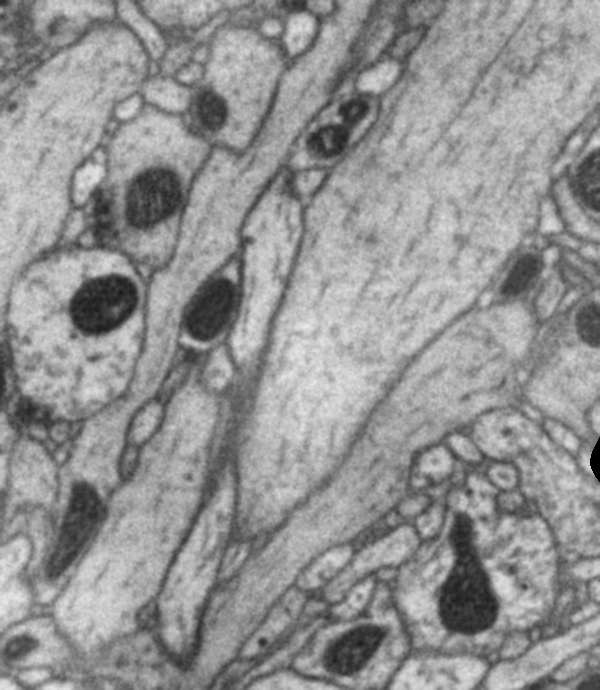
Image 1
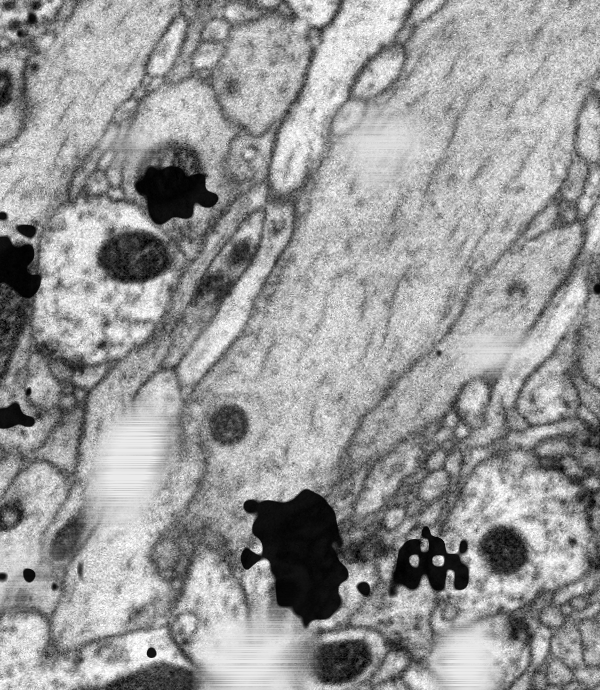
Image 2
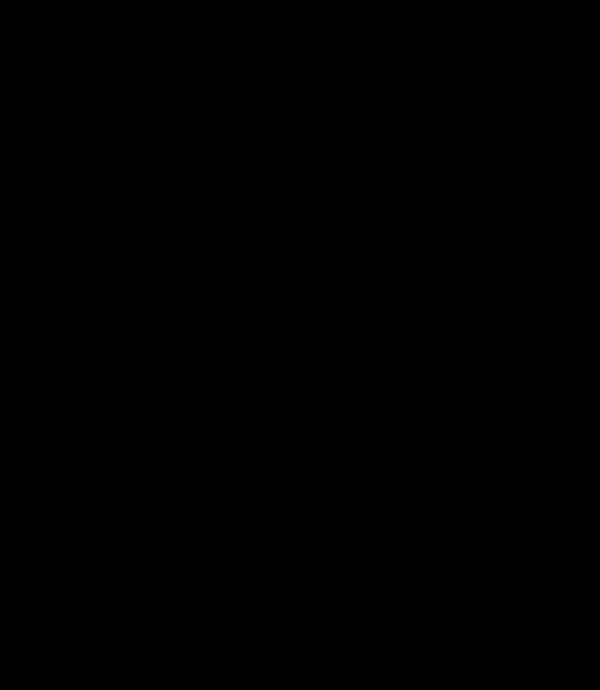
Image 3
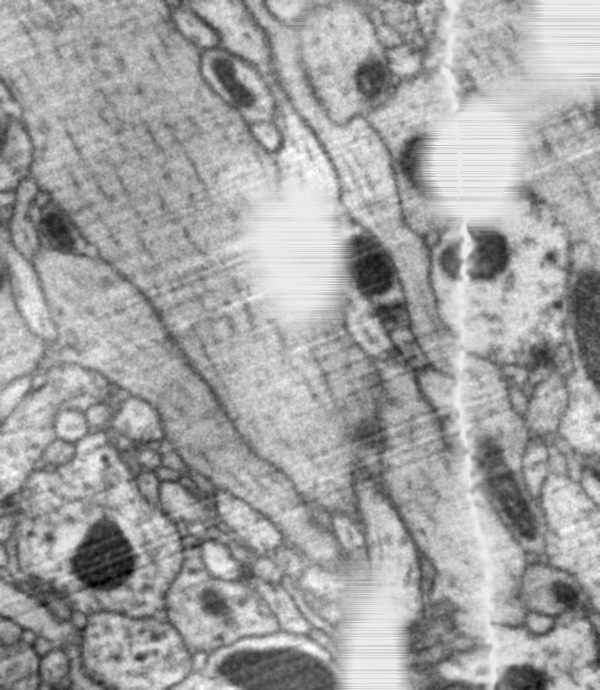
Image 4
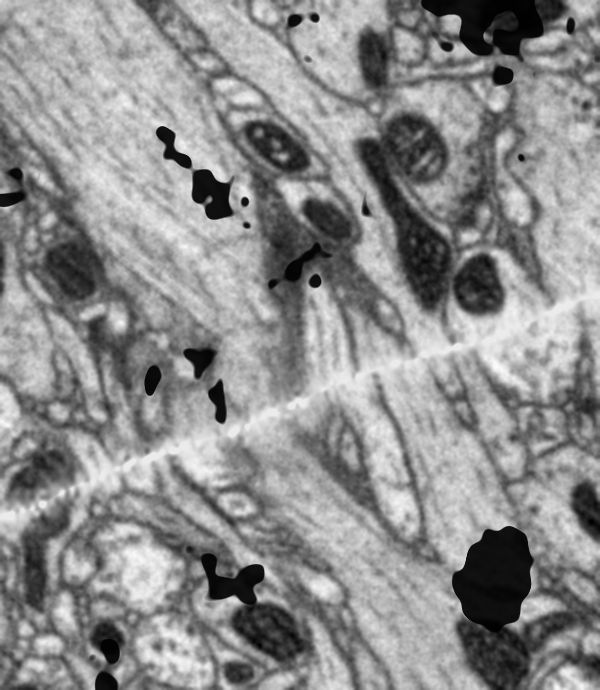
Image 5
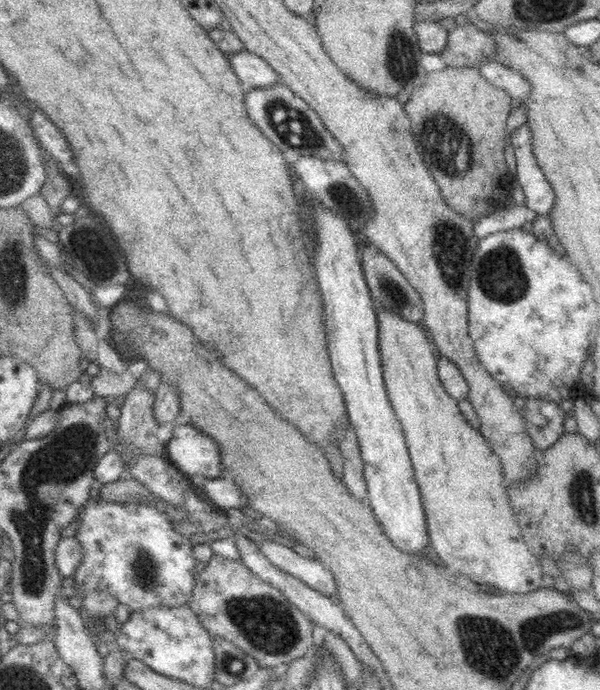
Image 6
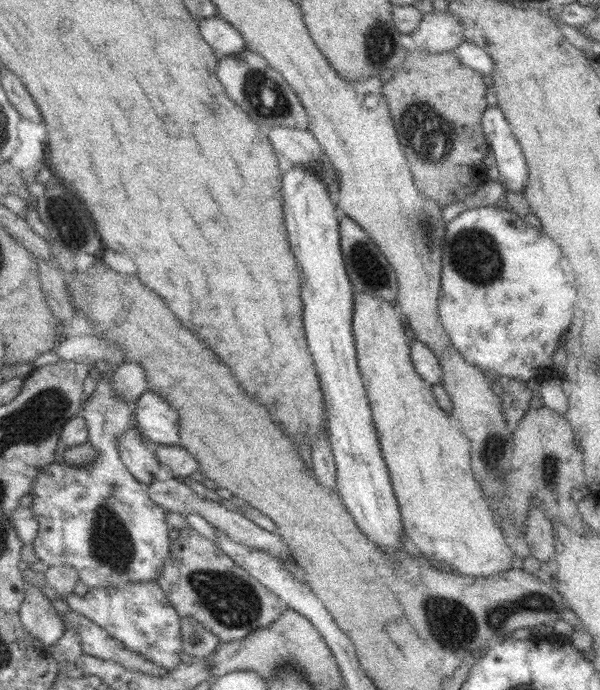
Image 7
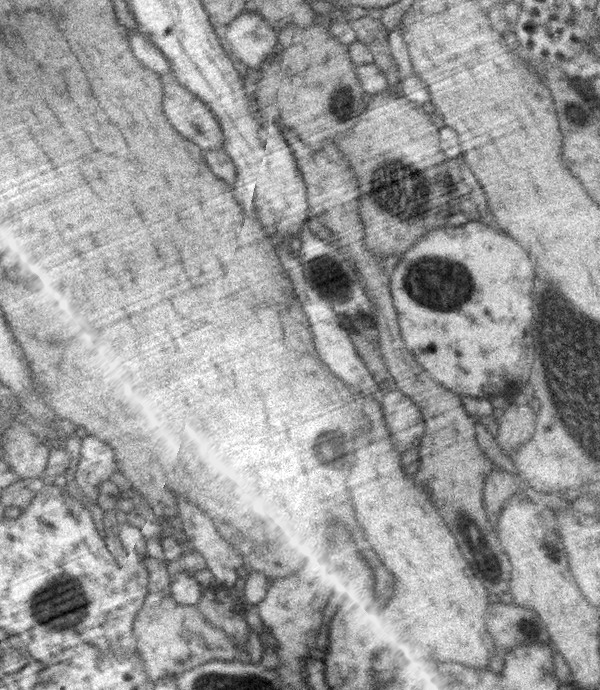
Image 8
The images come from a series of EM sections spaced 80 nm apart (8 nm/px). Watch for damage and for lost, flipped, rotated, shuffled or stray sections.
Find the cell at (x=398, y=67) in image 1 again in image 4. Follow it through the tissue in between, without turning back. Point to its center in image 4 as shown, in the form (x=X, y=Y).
(x=192, y=28)

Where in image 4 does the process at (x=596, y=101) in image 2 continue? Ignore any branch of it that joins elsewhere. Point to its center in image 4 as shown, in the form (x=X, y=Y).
(x=18, y=155)

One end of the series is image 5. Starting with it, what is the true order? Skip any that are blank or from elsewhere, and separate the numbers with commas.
5, 6, 7, 1, 4, 8, 2

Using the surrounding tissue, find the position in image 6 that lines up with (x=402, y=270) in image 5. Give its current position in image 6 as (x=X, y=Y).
(x=426, y=258)

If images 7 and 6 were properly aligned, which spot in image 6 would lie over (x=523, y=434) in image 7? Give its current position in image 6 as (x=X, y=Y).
(x=554, y=453)

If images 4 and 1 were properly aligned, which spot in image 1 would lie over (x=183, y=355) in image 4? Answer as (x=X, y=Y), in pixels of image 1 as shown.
(x=395, y=398)

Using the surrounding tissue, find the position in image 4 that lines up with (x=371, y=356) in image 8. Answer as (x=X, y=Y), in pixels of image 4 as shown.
(x=407, y=339)

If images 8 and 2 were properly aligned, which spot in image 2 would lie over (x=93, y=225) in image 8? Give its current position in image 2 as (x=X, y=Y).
(x=467, y=185)

